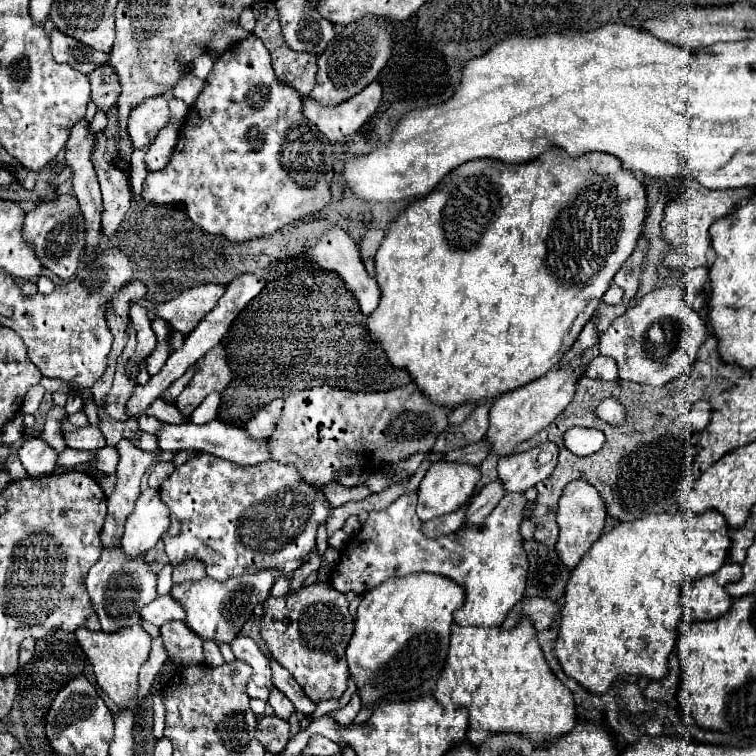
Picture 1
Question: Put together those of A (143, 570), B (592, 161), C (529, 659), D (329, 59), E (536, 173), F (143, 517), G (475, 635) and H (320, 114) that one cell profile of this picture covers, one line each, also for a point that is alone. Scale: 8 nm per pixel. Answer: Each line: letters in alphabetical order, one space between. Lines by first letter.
A
B E
C G
D
F
H

